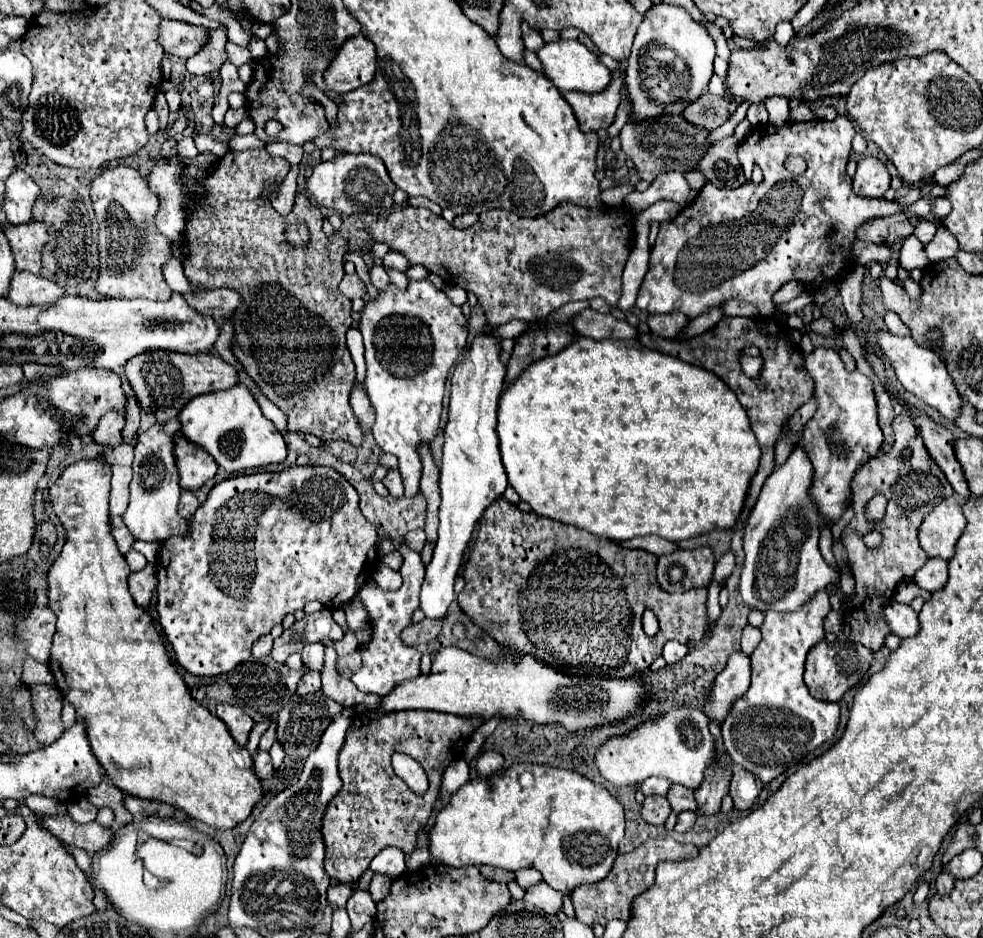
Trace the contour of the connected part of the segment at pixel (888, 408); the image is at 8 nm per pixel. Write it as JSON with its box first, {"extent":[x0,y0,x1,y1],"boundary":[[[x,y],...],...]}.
{"extent":[874,380,894,452],"boundary":[[[874,380],[876,384],[876,400],[878,400],[878,420],[880,420],[880,428],[884,432],[884,442],[882,442],[882,450],[888,452],[892,450],[892,418],[894,418],[894,410],[892,410],[892,396],[886,392],[884,384],[880,380]]]}

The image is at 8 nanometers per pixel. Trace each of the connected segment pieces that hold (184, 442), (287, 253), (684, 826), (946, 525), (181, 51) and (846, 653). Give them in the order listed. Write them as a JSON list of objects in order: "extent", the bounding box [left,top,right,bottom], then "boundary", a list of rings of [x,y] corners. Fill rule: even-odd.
[{"extent":[174,432,216,492],"boundary":[[[182,432],[174,434],[176,438],[176,462],[180,470],[180,486],[196,492],[210,478],[216,476],[216,460],[198,444],[190,442]]]},{"extent":[182,148,362,448],"boundary":[[[262,148],[242,152],[228,150],[202,182],[184,176],[184,194],[192,196],[186,210],[184,228],[184,242],[190,250],[190,256],[182,264],[184,274],[190,284],[196,282],[202,288],[232,288],[240,294],[242,304],[230,316],[234,322],[234,340],[230,348],[250,378],[252,358],[256,358],[256,368],[262,376],[258,378],[258,384],[264,388],[262,392],[270,400],[286,410],[288,430],[302,434],[308,432],[320,440],[348,440],[358,448],[362,444],[362,430],[350,406],[350,392],[356,374],[354,362],[346,348],[346,332],[352,326],[352,304],[350,298],[338,290],[338,284],[344,276],[344,254],[348,252],[348,240],[338,232],[332,236],[322,232],[322,212],[302,190],[296,192],[296,202],[288,216],[282,216],[272,208],[268,200],[268,186],[280,184],[288,170],[290,164],[284,158],[272,158]],[[294,222],[308,226],[308,248],[290,248],[286,244],[284,230]]]},{"extent":[674,812,696,832],"boundary":[[[680,812],[674,830],[676,832],[688,832],[694,826],[694,820],[696,820],[696,812]]]},{"extent":[918,496,966,560],"boundary":[[[950,496],[936,506],[920,524],[918,540],[928,558],[950,560],[956,552],[956,542],[966,526],[960,504]]]},{"extent":[160,20,210,58],"boundary":[[[162,20],[160,24],[160,44],[168,54],[190,58],[200,52],[210,38],[210,30],[204,26],[194,26],[176,20]]]},{"extent":[804,640,872,702],"boundary":[[[822,640],[806,656],[804,682],[816,700],[838,702],[844,696],[844,692],[848,692],[852,686],[856,686],[864,678],[864,674],[870,668],[870,662],[872,662],[872,652],[856,642],[836,640],[830,644]]]}]

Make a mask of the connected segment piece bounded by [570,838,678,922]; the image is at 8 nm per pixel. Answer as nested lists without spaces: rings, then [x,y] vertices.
[[[660,838],[658,840],[646,840],[634,852],[618,854],[610,874],[602,882],[582,884],[572,892],[570,900],[574,904],[576,918],[580,922],[610,922],[612,918],[628,920],[632,916],[632,900],[636,896],[640,896],[642,892],[646,892],[654,884],[656,864],[662,860],[672,860],[672,858],[678,858],[678,856],[666,854],[664,838],[662,840]]]

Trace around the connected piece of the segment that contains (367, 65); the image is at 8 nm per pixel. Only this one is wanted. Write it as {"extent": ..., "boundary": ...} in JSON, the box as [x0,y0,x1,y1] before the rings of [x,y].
{"extent":[324,34,376,94],"boundary":[[[356,34],[340,46],[340,52],[324,72],[326,90],[346,94],[372,80],[376,70],[376,48],[364,34]]]}

